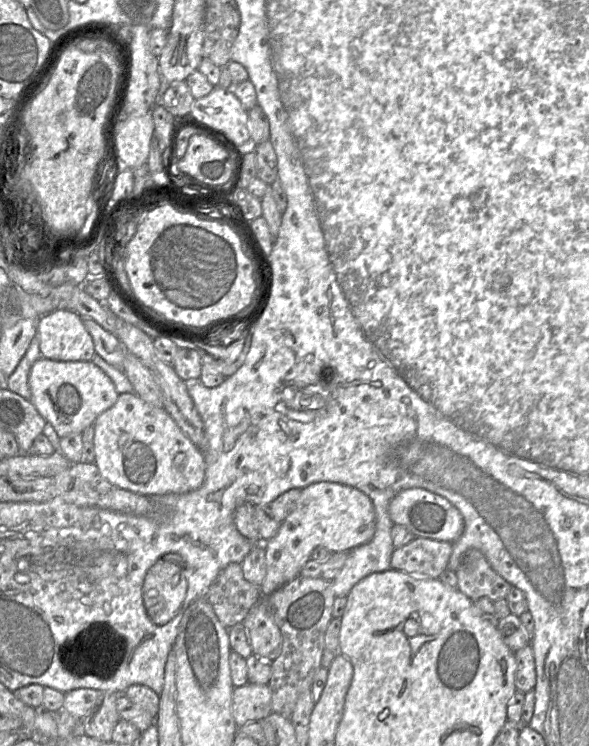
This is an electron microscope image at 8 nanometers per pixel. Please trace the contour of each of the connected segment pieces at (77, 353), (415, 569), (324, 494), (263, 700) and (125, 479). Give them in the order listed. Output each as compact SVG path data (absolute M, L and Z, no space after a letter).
M56 309L38 320L36 336L42 357L55 361L91 361L95 354L91 335L82 317L68 309Z
M415 537L408 544L395 548L391 568L411 575L438 579L447 569L452 543L425 537Z
M321 481L302 489L301 495L291 513L281 522L277 534L264 543L266 551L267 573L260 586L263 596L268 596L282 587L299 573L311 553L317 546L323 546L330 552L351 551L369 542L376 530L376 514L371 499L359 489L339 482Z
M247 682L234 687L232 713L238 727L250 721L261 721L271 712L271 689L268 684Z
M135 393L119 394L116 403L94 422L95 464L112 484L131 492L157 496L184 494L200 488L206 476L204 452L181 430L163 407L155 407Z

